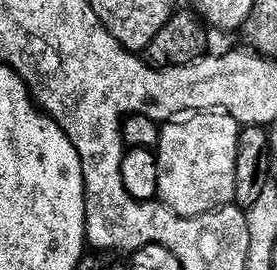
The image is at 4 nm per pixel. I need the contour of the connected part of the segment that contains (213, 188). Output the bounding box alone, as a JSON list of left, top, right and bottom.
[156,113,240,217]

